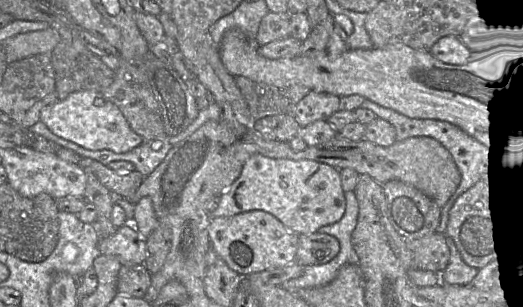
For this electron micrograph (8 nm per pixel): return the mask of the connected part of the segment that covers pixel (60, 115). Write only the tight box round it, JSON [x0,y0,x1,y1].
[40,90,143,153]

